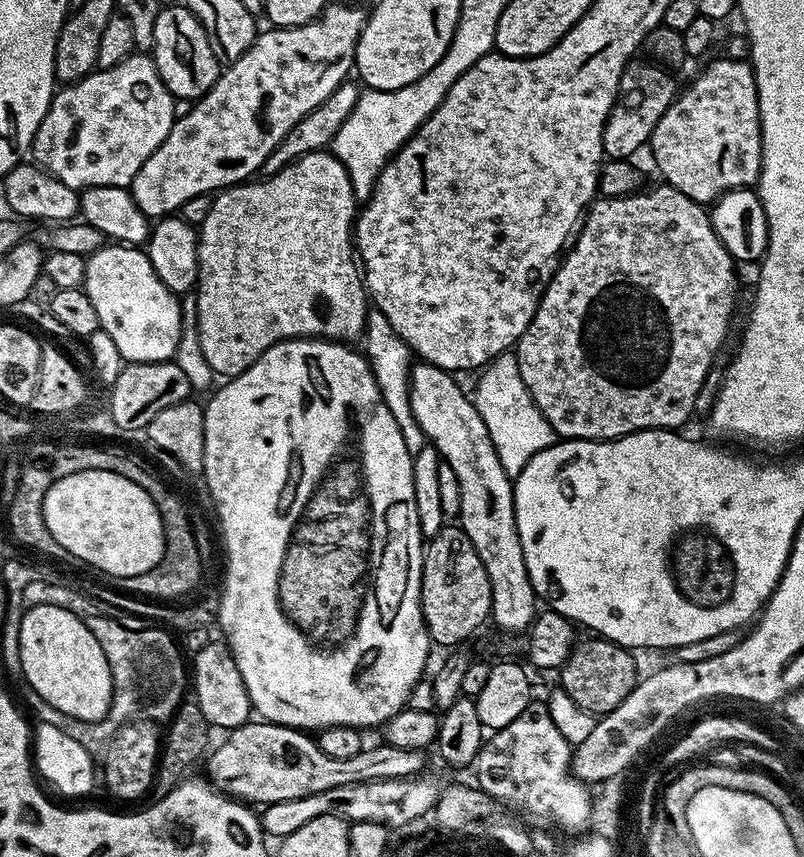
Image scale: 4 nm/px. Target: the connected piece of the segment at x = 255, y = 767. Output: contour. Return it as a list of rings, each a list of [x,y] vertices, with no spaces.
[[[249,722],[241,728],[231,729],[225,735],[228,737],[217,748],[215,745],[211,749],[206,773],[213,788],[219,788],[224,795],[252,806],[306,798],[310,794],[322,794],[351,784],[409,779],[425,771],[425,753],[418,749],[399,749],[398,746],[379,742],[373,748],[371,745],[354,754],[354,758],[330,758],[330,754],[322,754],[307,731],[287,728],[285,724],[256,723],[260,724]]]

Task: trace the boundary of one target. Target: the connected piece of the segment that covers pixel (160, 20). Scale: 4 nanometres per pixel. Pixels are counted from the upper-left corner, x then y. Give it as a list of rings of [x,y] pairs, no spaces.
[[[183,3],[161,7],[154,22],[154,44],[151,55],[162,82],[176,100],[195,102],[210,91],[222,71],[221,61],[210,46],[206,30]]]

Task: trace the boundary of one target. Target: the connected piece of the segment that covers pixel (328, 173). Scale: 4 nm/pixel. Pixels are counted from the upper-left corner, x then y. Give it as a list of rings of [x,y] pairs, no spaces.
[[[325,150],[323,152],[311,152],[302,158],[298,158],[293,164],[288,164],[281,172],[275,172],[273,176],[267,178],[260,178],[257,184],[253,182],[241,182],[233,187],[223,189],[215,193],[212,205],[208,208],[208,213],[204,216],[204,225],[199,225],[198,239],[200,241],[200,249],[198,250],[198,270],[196,271],[196,287],[194,293],[197,298],[197,330],[200,333],[200,342],[202,354],[205,355],[206,362],[211,366],[213,373],[220,378],[231,378],[242,374],[246,371],[260,355],[266,350],[270,350],[281,340],[299,340],[301,338],[323,338],[326,340],[335,340],[337,342],[352,342],[352,339],[359,337],[364,330],[364,323],[367,321],[367,314],[370,309],[370,297],[364,287],[361,269],[358,267],[358,256],[354,251],[354,221],[358,215],[358,201],[352,183],[350,182],[350,174],[346,174],[346,166],[342,166],[342,162],[337,156],[332,155],[331,151]]]

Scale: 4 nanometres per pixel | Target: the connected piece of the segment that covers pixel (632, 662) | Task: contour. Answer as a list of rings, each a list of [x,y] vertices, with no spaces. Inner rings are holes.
[[[603,638],[581,639],[568,655],[568,661],[564,667],[559,669],[559,687],[582,710],[591,712],[593,716],[599,718],[608,712],[612,712],[621,704],[627,696],[636,689],[638,675],[636,676],[636,660],[631,651],[621,648],[619,644],[613,644],[610,640]]]

